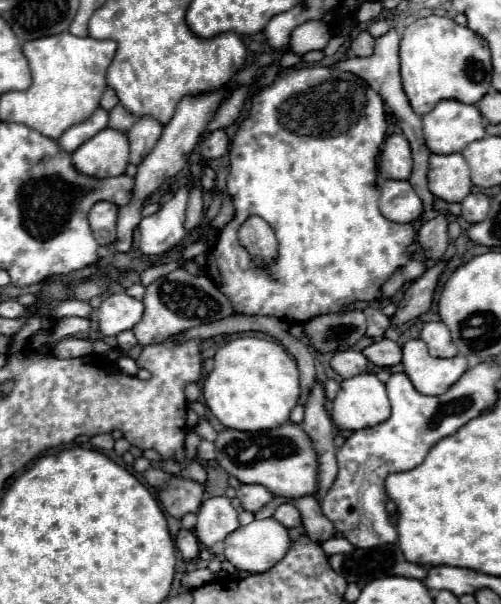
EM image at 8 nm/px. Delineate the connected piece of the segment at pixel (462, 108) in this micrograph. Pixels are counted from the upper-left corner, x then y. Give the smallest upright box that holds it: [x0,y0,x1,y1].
[423,99,485,153]

